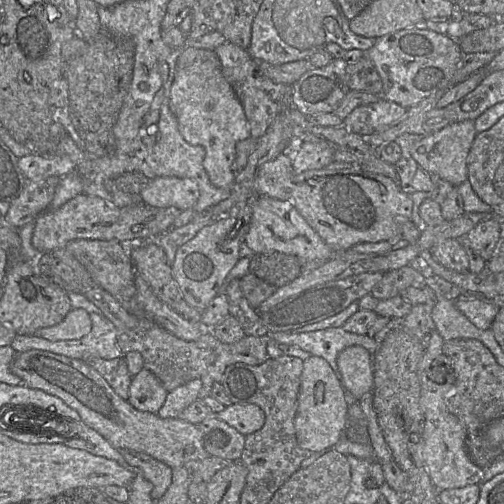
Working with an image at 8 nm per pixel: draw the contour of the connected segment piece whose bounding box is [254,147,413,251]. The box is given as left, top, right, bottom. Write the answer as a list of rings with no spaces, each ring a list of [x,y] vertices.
[[[293,148],[259,167],[254,181],[258,195],[292,202],[299,214],[334,251],[345,251],[359,243],[402,239],[396,218],[410,218],[413,202],[395,181],[364,171],[357,163],[341,170],[324,167],[296,173],[292,167]]]

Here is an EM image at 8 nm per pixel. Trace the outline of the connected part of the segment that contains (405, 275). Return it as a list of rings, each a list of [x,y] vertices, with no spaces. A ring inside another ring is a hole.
[[[409,265],[384,273],[382,279],[372,288],[370,295],[376,300],[384,300],[399,295],[410,287],[424,284],[424,273]]]

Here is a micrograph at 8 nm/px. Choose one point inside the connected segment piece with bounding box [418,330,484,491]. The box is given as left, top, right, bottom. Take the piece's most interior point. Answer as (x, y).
(445, 455)

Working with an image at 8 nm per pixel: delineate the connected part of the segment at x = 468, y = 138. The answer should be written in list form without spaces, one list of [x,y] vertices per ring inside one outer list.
[[[474,121],[453,123],[414,143],[411,156],[424,171],[458,187],[467,179],[467,157],[476,135]]]

